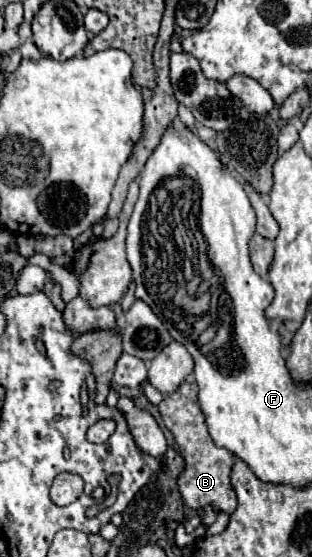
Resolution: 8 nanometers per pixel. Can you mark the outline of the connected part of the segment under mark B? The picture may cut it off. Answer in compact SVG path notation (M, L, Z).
M184 381L174 393L166 395L160 401L158 411L166 429L174 435L178 451L184 459L184 469L178 475L178 491L184 499L184 505L196 511L212 505L216 511L232 515L236 511L236 493L230 483L230 471L234 461L226 449L214 445L208 433L204 413L198 405L198 385L194 381Z

